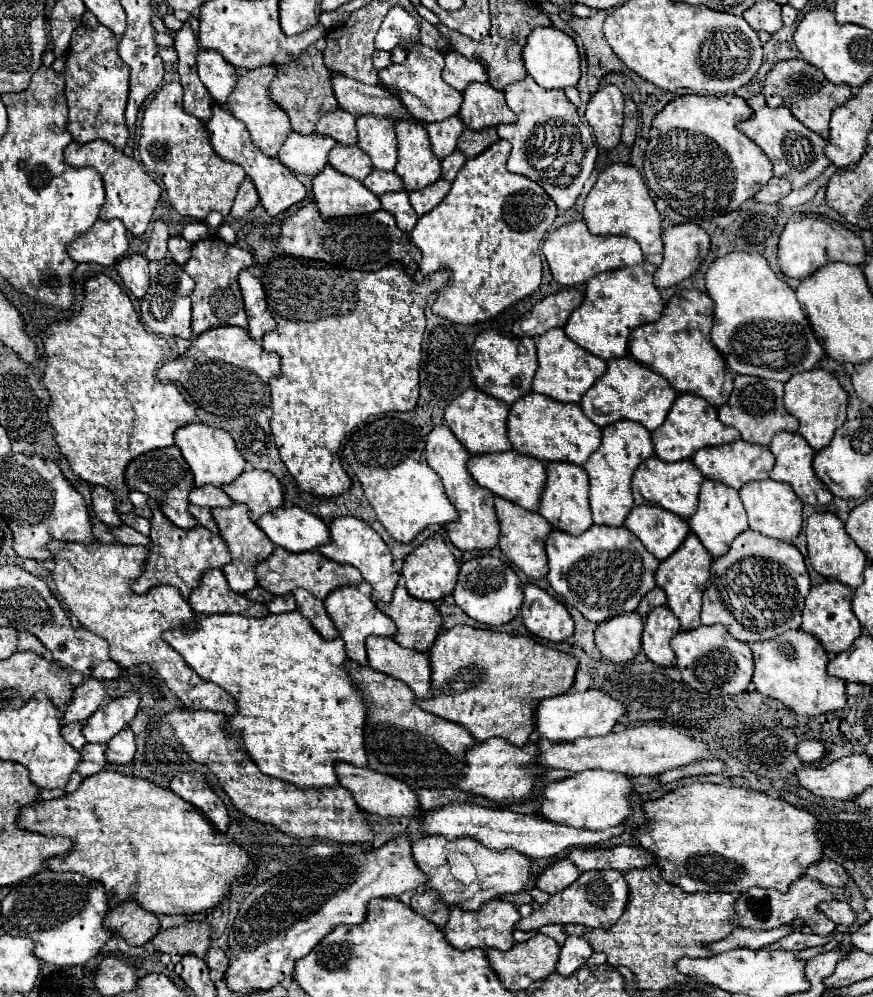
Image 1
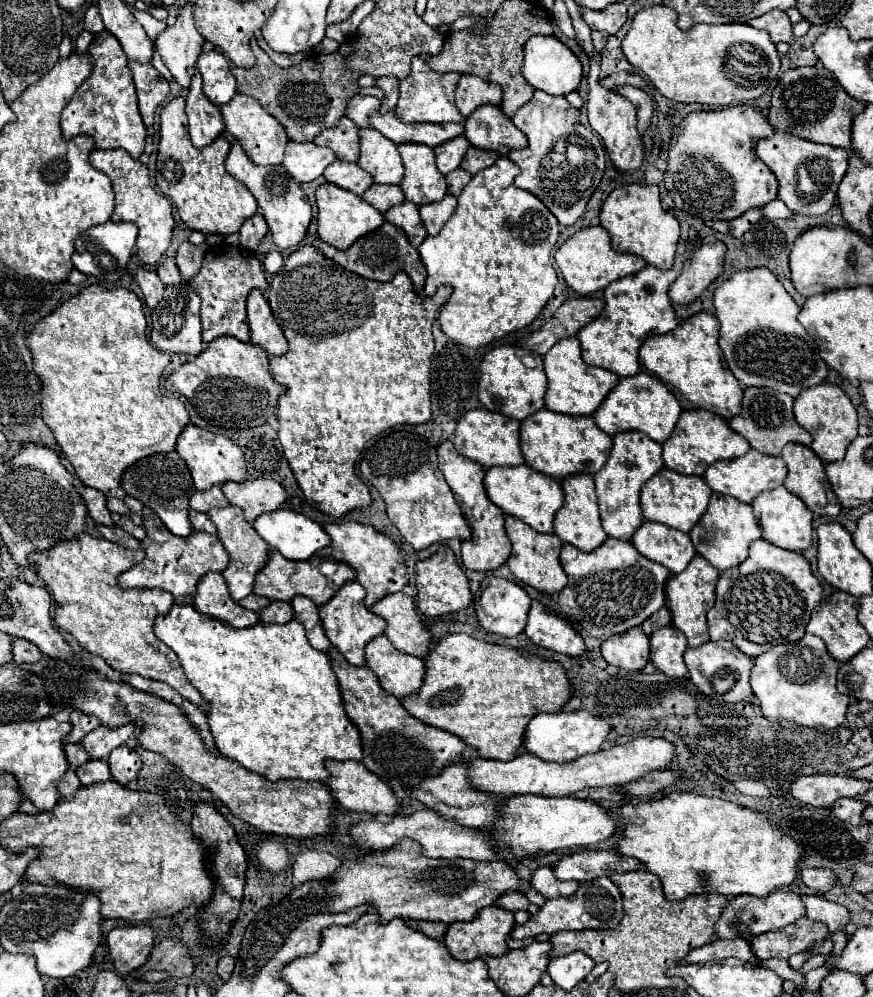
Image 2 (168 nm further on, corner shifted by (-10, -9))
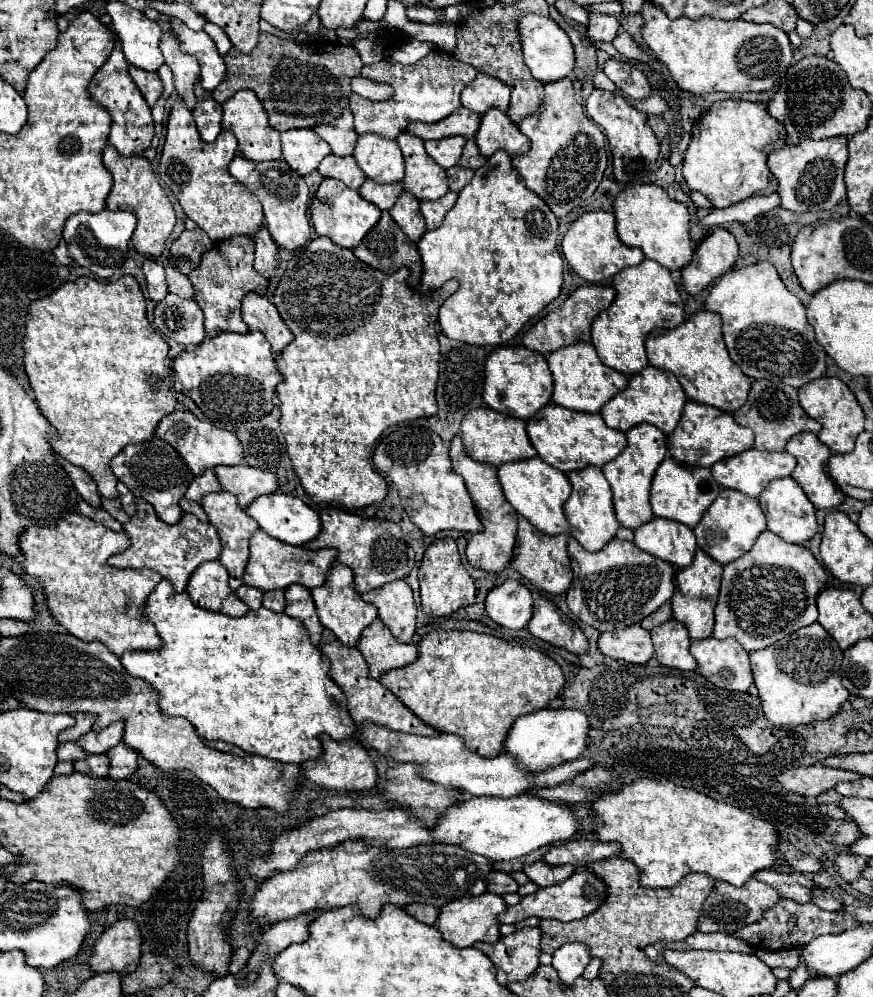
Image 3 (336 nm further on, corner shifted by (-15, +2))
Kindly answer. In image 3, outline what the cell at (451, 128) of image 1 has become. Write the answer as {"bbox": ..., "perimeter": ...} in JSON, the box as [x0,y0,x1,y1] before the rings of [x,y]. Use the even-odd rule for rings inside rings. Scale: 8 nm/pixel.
{"bbox":[425,137,465,169],"perimeter":[[[447,137],[439,141],[425,141],[425,151],[437,165],[441,165],[443,169],[449,169],[457,165],[463,145],[465,145],[463,137]]]}

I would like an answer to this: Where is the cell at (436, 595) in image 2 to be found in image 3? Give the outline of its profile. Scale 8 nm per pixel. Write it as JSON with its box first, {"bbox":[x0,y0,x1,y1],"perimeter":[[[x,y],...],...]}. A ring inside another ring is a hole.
{"bbox":[419,537,475,617],"perimeter":[[[443,537],[427,547],[419,567],[419,585],[421,585],[421,605],[427,615],[447,617],[457,609],[467,607],[475,601],[475,583],[461,563],[455,539]]]}

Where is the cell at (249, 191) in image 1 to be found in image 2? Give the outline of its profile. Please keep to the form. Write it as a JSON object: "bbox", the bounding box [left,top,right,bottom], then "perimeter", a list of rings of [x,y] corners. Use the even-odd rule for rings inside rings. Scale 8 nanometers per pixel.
{"bbox":[240,212,268,252],"perimeter":[[[258,212],[254,214],[252,218],[248,218],[242,228],[240,228],[240,244],[252,252],[258,250],[258,244],[260,240],[264,238],[264,234],[268,232],[268,226],[266,226],[266,220],[264,216]]]}

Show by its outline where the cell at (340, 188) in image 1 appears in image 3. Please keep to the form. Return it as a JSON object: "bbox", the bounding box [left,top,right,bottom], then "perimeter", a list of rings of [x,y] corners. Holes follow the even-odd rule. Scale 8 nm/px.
{"bbox":[309,179,381,249],"perimeter":[[[323,179],[319,185],[315,199],[309,205],[309,215],[311,215],[311,225],[317,235],[329,237],[337,247],[343,249],[353,249],[361,243],[361,239],[367,235],[367,231],[379,221],[381,211],[375,209],[371,203],[367,203],[359,191],[347,189],[341,181],[335,179]]]}

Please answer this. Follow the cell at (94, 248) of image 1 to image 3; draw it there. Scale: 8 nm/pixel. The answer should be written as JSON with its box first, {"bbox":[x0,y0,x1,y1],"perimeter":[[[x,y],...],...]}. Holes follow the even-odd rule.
{"bbox":[63,209,137,279],"perimeter":[[[103,209],[99,213],[75,213],[65,221],[63,239],[67,243],[69,255],[73,257],[73,261],[77,265],[89,269],[97,277],[107,279],[117,269],[121,269],[121,265],[125,263],[129,241],[135,231],[135,225],[137,225],[135,215],[127,213],[127,211]]]}

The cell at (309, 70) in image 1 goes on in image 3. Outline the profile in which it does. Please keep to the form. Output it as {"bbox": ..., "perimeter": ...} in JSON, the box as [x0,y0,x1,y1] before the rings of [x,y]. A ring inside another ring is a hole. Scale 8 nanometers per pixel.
{"bbox":[211,33,363,131],"perimeter":[[[269,33],[259,35],[259,43],[251,53],[239,53],[237,49],[231,49],[227,55],[223,55],[223,61],[227,65],[227,75],[217,85],[217,89],[211,91],[213,99],[217,103],[225,103],[235,91],[251,89],[263,103],[269,115],[269,125],[277,131],[301,127],[311,129],[319,123],[329,123],[337,119],[349,103],[351,79],[357,77],[363,67],[359,53],[351,45],[331,41],[295,43],[283,41]],[[317,81],[329,81],[323,83],[323,93],[313,93],[311,87],[317,85]],[[329,107],[333,107],[333,111]]]}

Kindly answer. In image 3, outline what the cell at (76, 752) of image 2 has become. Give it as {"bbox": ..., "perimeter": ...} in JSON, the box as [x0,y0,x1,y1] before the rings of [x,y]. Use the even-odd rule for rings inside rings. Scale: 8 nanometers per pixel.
{"bbox":[57,743,87,761],"perimeter":[[[61,743],[57,747],[57,759],[59,761],[77,761],[77,759],[83,759],[87,757],[87,753],[83,749],[79,749],[77,743]]]}

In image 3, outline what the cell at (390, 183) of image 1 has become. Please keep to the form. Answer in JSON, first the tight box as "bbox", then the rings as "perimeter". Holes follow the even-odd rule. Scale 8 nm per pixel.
{"bbox":[359,179,403,211],"perimeter":[[[367,179],[367,181],[359,187],[359,195],[361,195],[365,201],[373,203],[375,207],[379,207],[381,211],[391,209],[401,193],[403,193],[403,185],[401,185],[401,183],[397,183],[397,185],[379,185],[379,183]]]}

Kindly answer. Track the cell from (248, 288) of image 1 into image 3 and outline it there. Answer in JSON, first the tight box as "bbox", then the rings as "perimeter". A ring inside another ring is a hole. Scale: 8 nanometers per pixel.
{"bbox":[241,293,293,357],"perimeter":[[[249,293],[241,301],[241,315],[243,321],[249,325],[249,329],[261,331],[267,337],[275,357],[279,357],[279,353],[293,341],[293,333],[279,317],[275,305],[263,295]]]}

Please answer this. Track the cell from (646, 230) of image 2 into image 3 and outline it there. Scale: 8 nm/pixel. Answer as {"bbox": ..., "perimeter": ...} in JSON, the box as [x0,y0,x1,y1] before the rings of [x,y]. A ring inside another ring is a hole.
{"bbox":[615,185,693,271],"perimeter":[[[633,185],[619,193],[615,199],[615,217],[619,239],[627,247],[639,247],[647,259],[653,259],[667,267],[669,271],[683,269],[693,259],[693,241],[689,229],[689,211],[685,203],[669,199],[669,195],[659,185]]]}

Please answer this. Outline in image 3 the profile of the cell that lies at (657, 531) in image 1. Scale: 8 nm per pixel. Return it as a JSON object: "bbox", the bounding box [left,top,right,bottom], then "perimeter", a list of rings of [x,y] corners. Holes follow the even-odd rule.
{"bbox":[635,519,695,569],"perimeter":[[[651,519],[643,527],[635,529],[635,545],[677,569],[689,567],[695,557],[695,535],[687,525],[679,525],[677,521],[667,519]]]}

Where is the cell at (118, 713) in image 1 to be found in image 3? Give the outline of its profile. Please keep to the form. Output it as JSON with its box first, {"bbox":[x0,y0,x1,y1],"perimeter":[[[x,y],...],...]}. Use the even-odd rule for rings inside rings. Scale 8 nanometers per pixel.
{"bbox":[77,723,123,753],"perimeter":[[[113,723],[101,731],[89,731],[87,735],[77,739],[77,745],[87,753],[107,753],[111,747],[121,743],[123,723]]]}

